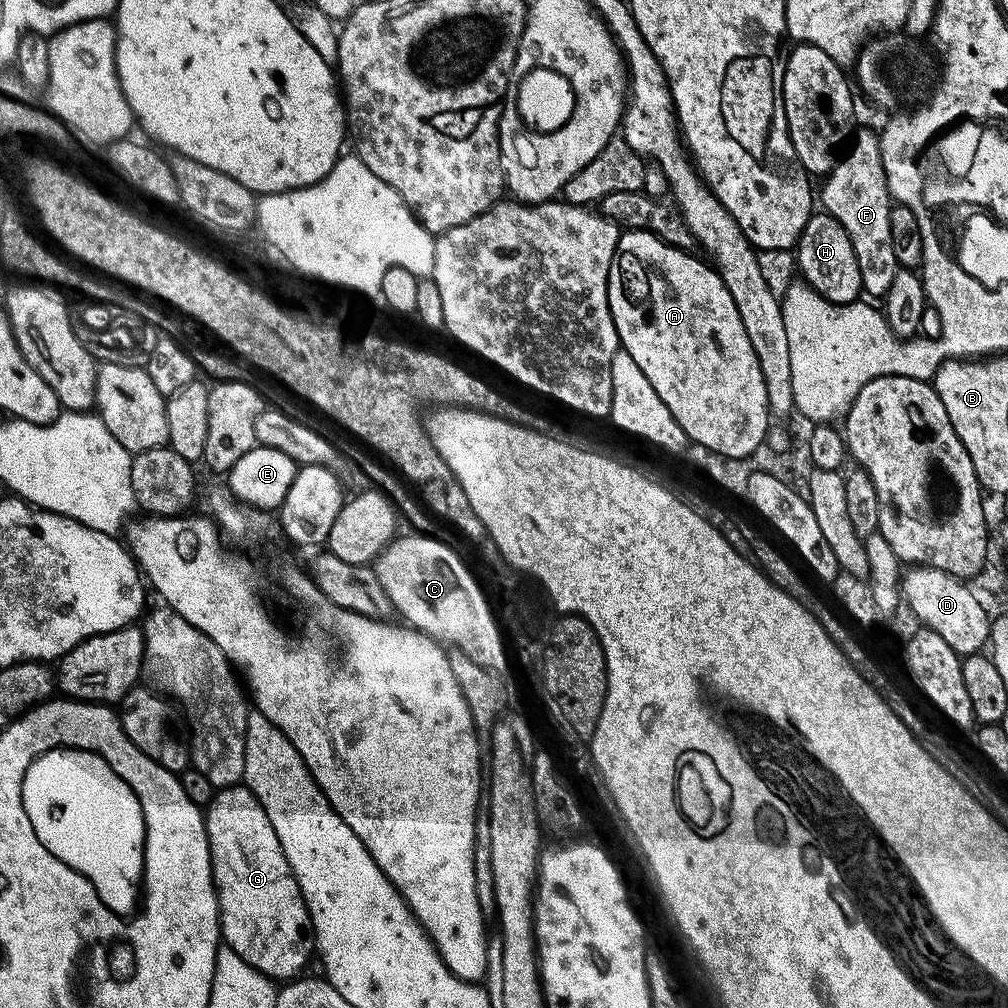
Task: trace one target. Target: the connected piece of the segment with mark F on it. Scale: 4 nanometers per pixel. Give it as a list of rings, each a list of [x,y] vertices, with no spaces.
[[[874,131],[864,132],[849,150],[848,156],[841,155],[832,171],[823,177],[824,189],[819,189],[818,200],[823,211],[839,222],[842,230],[850,234],[854,254],[858,258],[858,270],[862,274],[864,292],[867,295],[883,298],[888,295],[890,286],[894,286],[894,274],[898,265],[894,258],[892,241],[892,223],[890,214],[894,201],[888,191],[884,163],[880,153],[880,137]]]

